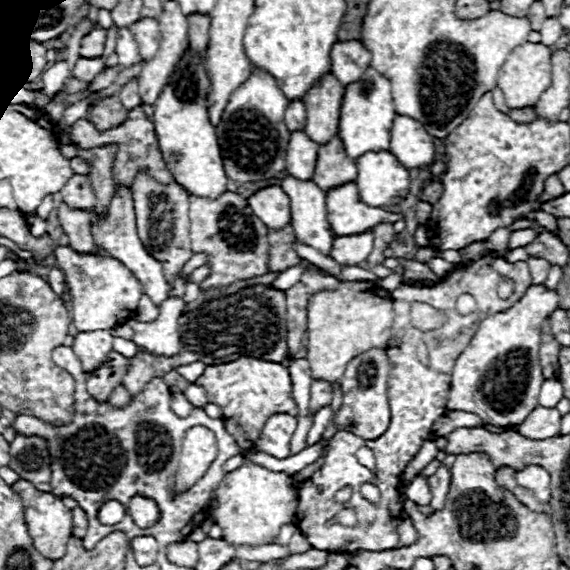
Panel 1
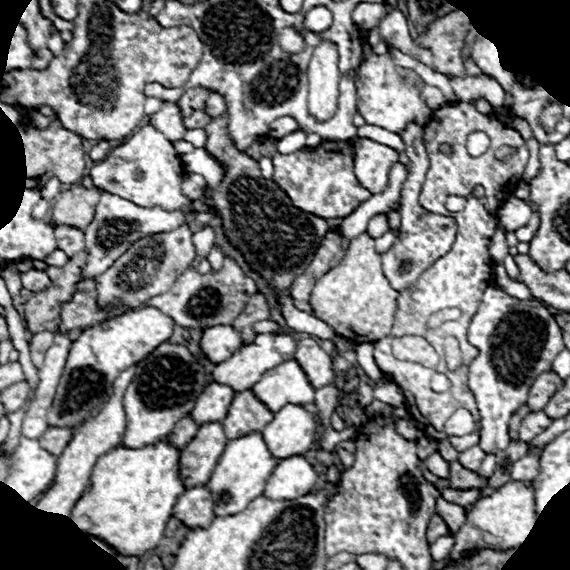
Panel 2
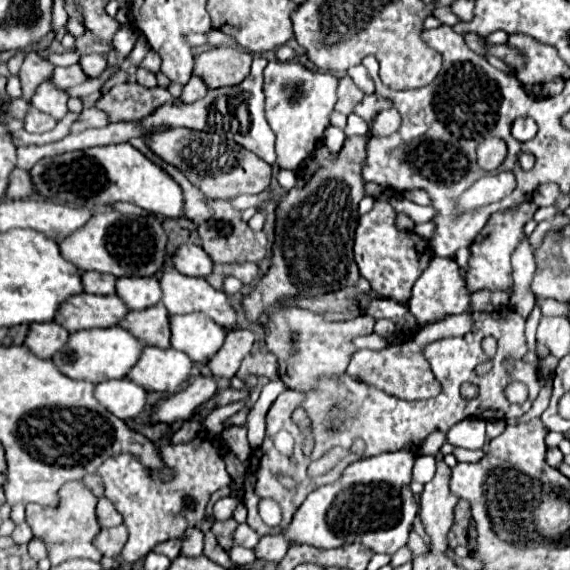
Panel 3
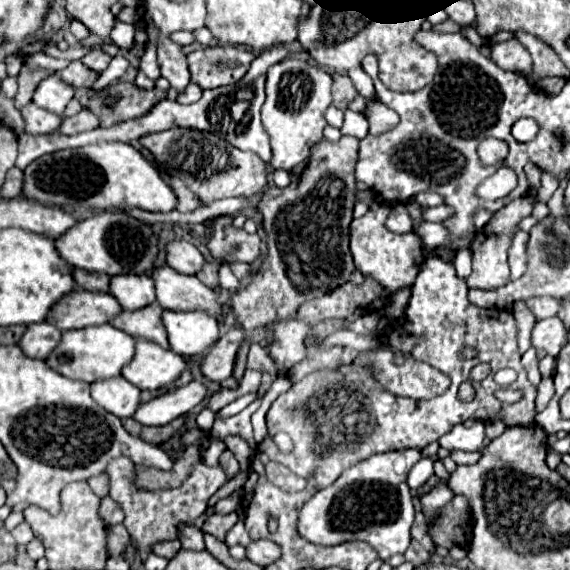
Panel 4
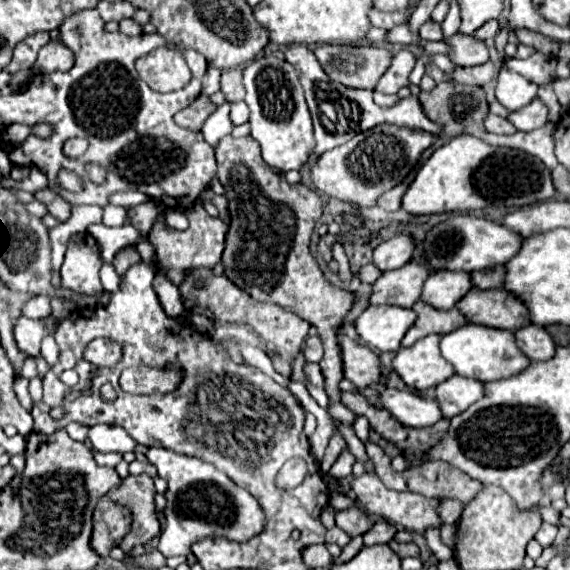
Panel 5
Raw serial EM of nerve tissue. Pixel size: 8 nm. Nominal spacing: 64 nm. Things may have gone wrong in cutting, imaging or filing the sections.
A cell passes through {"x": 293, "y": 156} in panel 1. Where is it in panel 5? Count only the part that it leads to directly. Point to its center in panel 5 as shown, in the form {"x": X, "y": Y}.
{"x": 441, "y": 290}

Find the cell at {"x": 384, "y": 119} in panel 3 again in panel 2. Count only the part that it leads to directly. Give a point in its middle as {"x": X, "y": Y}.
{"x": 217, "y": 104}

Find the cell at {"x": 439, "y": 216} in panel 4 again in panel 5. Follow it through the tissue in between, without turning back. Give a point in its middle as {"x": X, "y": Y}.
{"x": 113, "y": 216}

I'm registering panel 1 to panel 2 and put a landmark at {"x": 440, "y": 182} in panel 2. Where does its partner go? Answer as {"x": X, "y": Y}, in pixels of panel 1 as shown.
{"x": 342, "y": 462}

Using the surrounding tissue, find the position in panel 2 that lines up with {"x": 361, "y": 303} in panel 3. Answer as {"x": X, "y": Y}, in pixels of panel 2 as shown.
{"x": 343, "y": 233}

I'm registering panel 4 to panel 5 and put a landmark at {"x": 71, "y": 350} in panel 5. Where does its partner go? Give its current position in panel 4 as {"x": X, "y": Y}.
{"x": 498, "y": 350}

